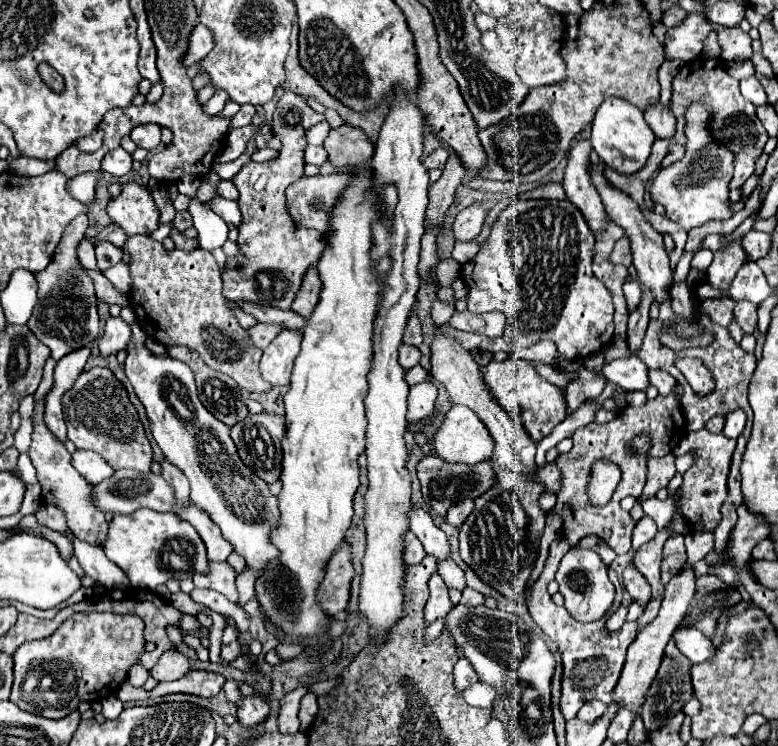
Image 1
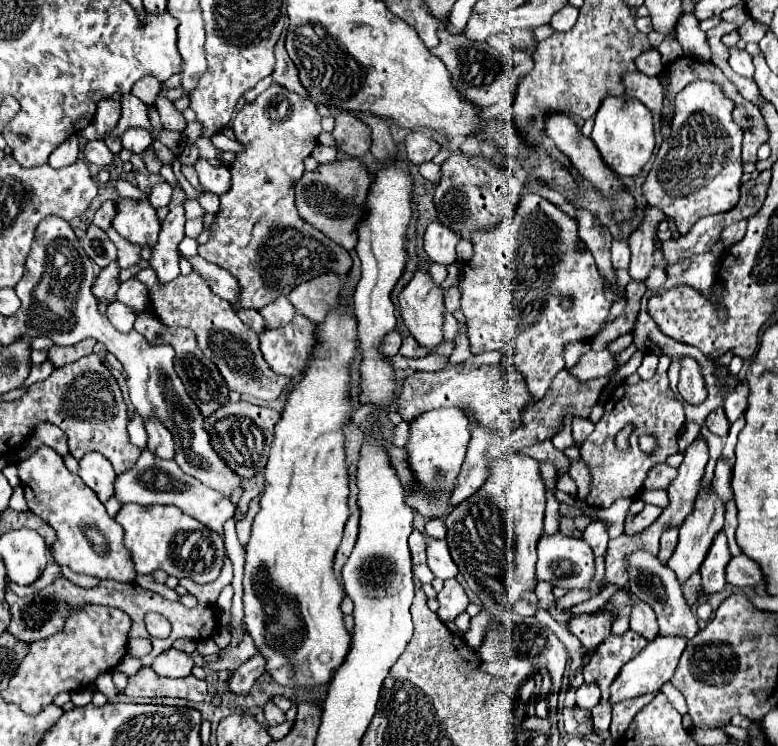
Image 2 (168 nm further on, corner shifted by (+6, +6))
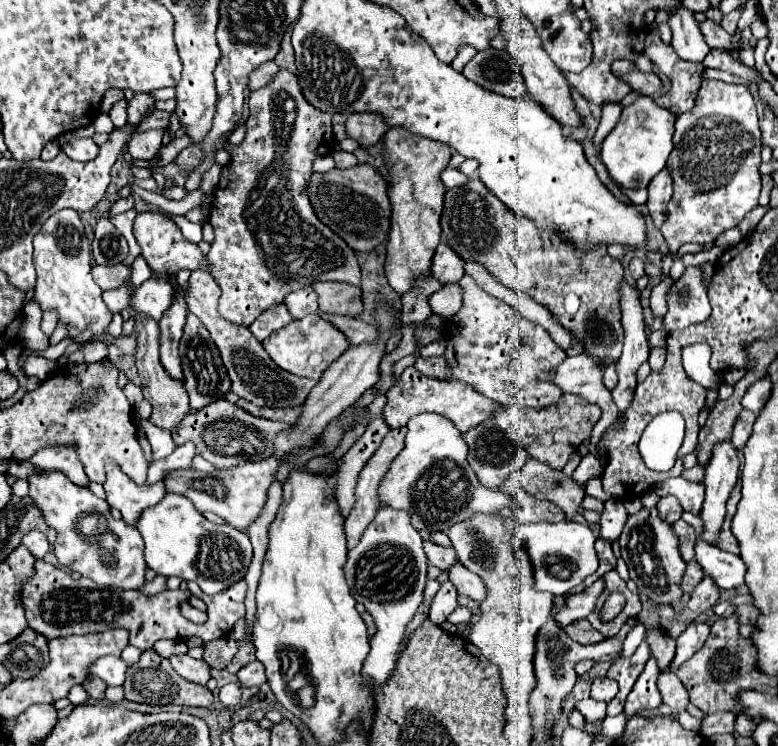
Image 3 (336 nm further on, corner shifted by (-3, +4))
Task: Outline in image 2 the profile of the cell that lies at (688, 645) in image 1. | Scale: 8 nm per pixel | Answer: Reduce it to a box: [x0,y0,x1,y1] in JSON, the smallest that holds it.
[626,550,700,640]

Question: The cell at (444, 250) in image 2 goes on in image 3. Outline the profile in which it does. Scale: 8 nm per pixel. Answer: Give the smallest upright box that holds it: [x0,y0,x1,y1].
[433,242,463,282]

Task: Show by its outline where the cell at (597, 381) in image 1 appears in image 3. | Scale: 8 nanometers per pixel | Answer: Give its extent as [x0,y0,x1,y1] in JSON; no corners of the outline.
[501,456,585,522]

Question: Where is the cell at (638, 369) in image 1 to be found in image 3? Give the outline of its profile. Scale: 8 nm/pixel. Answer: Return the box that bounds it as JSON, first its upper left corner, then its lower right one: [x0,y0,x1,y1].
[541,352,619,464]

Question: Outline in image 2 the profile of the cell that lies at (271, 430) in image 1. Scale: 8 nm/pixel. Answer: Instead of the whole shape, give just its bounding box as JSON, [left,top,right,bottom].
[204,402,280,478]

